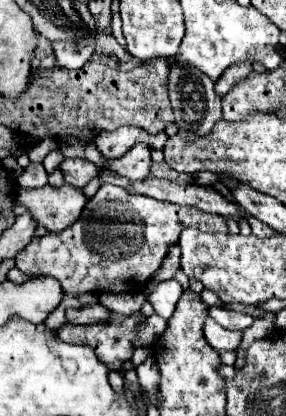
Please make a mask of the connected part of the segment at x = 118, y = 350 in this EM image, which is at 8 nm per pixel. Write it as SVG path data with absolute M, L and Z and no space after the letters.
M112 312L108 320L104 322L98 322L98 324L88 324L88 326L72 326L72 324L64 324L56 330L58 338L62 342L68 342L68 344L86 344L90 346L96 356L100 360L104 360L104 364L110 364L112 370L120 370L122 364L126 360L132 358L132 352L134 352L134 342L136 342L136 328L146 320L146 316L142 312L136 312L132 316L122 316L122 314L116 314Z

